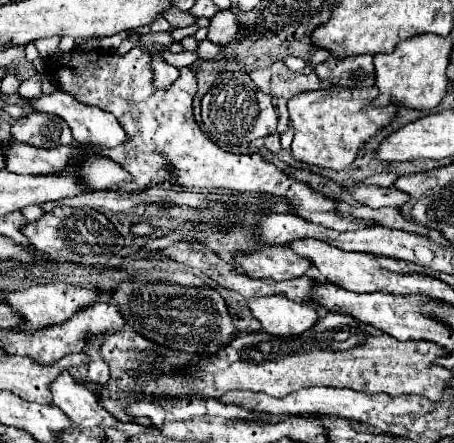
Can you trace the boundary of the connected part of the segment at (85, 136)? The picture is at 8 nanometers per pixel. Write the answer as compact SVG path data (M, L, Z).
M57 90L53 94L41 94L39 100L33 102L33 108L37 112L47 112L47 114L55 114L59 118L63 118L71 132L73 132L73 138L81 144L81 146L101 146L101 148L115 148L115 146L121 146L127 142L127 132L123 130L123 126L117 122L117 118L109 112L103 112L95 106L87 106L87 104L81 104L77 102L71 94L63 92L63 90Z

